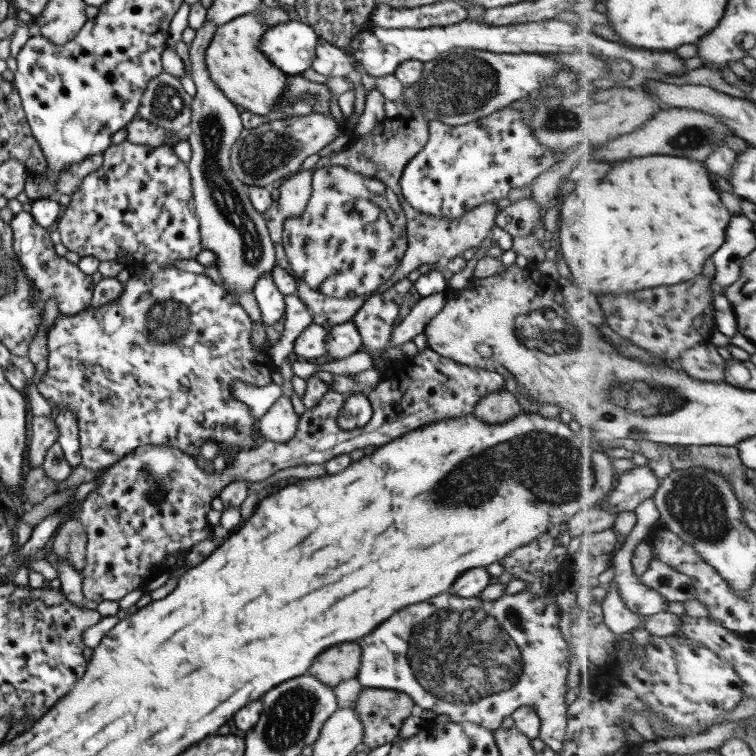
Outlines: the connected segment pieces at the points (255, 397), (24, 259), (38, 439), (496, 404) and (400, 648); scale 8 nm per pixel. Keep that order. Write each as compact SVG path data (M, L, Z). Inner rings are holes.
M233 381L231 383L231 393L235 400L239 400L249 407L251 415L256 421L281 396L279 385L271 383L260 387L259 385L245 383L245 381Z
M25 208L12 216L9 221L12 232L12 249L25 277L32 283L34 298L40 306L49 298L55 299L59 314L71 316L90 306L92 288L94 286L90 275L83 274L76 264L71 264L53 251L53 243L49 239L49 232L39 226Z
M34 417L29 426L29 442L27 442L24 460L29 468L37 468L42 464L47 449L57 440L57 430L49 417Z
M501 388L497 392L485 394L485 397L475 404L472 414L491 425L512 420L520 410L521 406L513 394Z
M519 591L515 594L503 594L495 600L481 600L479 596L471 598L459 598L447 592L441 592L421 604L413 604L413 606L405 606L401 610L397 610L393 616L389 616L389 620L381 622L375 630L367 633L357 639L361 647L361 664L357 668L355 679L367 688L385 688L397 692L403 692L411 700L417 711L431 710L445 720L465 721L481 725L483 728L494 731L501 720L510 714L519 706L530 706L539 718L538 737L548 746L554 754L559 750L563 750L563 736L565 734L565 726L567 722L566 708L568 700L572 694L572 688L578 681L578 675L575 673L574 665L581 655L581 634L571 624L568 618L569 610L564 606L557 604L549 604L543 598L535 598L531 592Z

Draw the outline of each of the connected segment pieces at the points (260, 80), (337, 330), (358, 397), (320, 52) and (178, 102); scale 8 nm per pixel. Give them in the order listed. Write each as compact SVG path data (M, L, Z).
M261 6L255 11L239 15L215 27L215 33L205 48L205 69L210 80L234 105L242 106L245 111L265 116L283 96L288 86L287 75L277 69L269 59L259 51L259 40L269 25L261 17Z
M350 321L335 324L327 329L325 333L325 356L331 361L341 360L353 353L358 352L361 347L361 336Z
M363 394L345 395L339 410L336 422L342 430L362 428L372 416L368 398Z
M318 39L315 44L315 56L310 66L315 72L327 77L347 77L353 85L361 79L363 69L349 52L343 53L340 49L323 39Z
M161 71L147 84L143 94L141 94L139 108L137 109L139 115L135 118L145 119L149 123L176 132L189 124L190 108L191 96L183 91L178 78Z

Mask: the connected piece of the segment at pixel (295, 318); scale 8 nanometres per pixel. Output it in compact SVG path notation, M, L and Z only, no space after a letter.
M296 295L284 296L284 304L283 330L278 342L269 347L270 360L277 367L292 352L294 341L301 331L313 323L312 315Z

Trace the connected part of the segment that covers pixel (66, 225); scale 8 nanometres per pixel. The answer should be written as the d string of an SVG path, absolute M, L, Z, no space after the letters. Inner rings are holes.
M121 141L118 144L107 146L107 148L101 152L101 156L101 166L99 166L95 172L87 174L87 176L81 180L79 188L69 194L70 201L64 206L63 214L61 214L59 220L56 220L57 228L55 230L59 232L60 242L65 246L66 250L75 252L75 254L78 254L80 257L92 256L99 262L103 262L103 260L116 260L122 263L125 268L141 266L141 262L143 262L143 267L149 267L149 262L157 262L157 266L159 264L161 264L161 266L169 266L169 264L173 264L175 260L195 260L197 254L203 250L203 247L201 247L201 237L199 237L199 221L197 221L197 215L193 208L189 171L186 163L180 161L177 156L175 156L172 147L169 144L165 144L151 148L151 146Z

